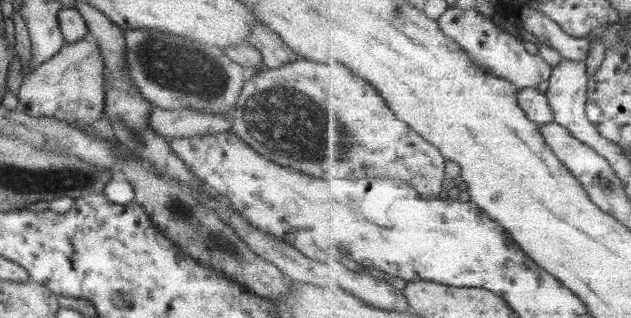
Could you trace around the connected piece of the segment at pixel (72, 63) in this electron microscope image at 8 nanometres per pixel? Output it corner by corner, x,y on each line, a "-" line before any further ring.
86,40
65,44
57,55
24,77
17,91
16,110
31,116
57,118
77,128
93,127
100,120
106,104
105,73
106,66
99,47

